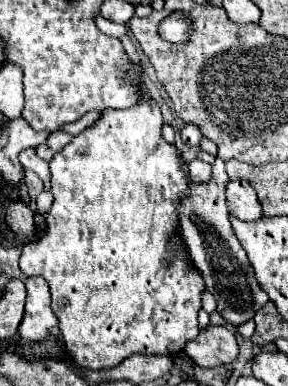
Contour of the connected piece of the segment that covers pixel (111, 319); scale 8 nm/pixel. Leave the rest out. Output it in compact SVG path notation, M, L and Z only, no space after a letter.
M130 61L130 73L134 75L134 85L138 83L138 103L128 107L128 109L104 109L100 113L100 119L96 119L94 125L90 125L88 129L84 129L80 135L76 135L62 151L58 151L52 161L50 161L50 185L52 185L52 195L54 195L54 203L52 209L44 215L48 221L48 229L44 237L37 237L36 240L27 242L22 249L22 257L20 257L20 269L24 275L38 275L44 277L50 285L52 291L52 309L56 313L56 317L60 319L60 329L62 329L62 341L66 345L66 349L72 353L72 357L76 359L76 363L80 367L86 369L110 369L118 363L122 363L122 359L130 357L130 355L154 355L154 353L162 353L162 355L172 355L178 353L186 341L192 341L198 337L200 327L198 327L198 311L200 311L200 295L206 289L204 287L204 279L202 273L186 259L186 255L182 255L182 251L188 251L180 233L178 233L178 207L180 203L190 195L190 185L188 185L188 175L184 173L182 165L182 153L164 141L162 137L162 113L160 107L154 99L150 99L148 95L144 95L144 83L142 83L142 67L134 61Z

